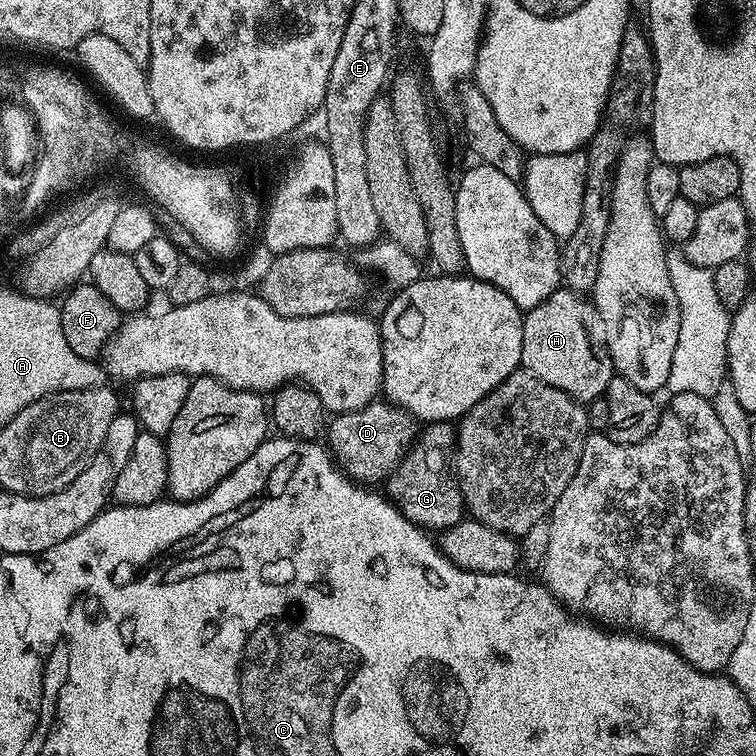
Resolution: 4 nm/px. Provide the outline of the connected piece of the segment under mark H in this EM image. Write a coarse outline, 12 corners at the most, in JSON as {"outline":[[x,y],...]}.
{"outline":[[559,288],[527,309],[521,367],[583,404],[614,375],[595,308]]}

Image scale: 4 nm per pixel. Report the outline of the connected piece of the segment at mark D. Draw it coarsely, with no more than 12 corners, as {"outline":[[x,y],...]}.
{"outline":[[387,402],[331,417],[327,447],[357,482],[392,475],[418,421]]}

